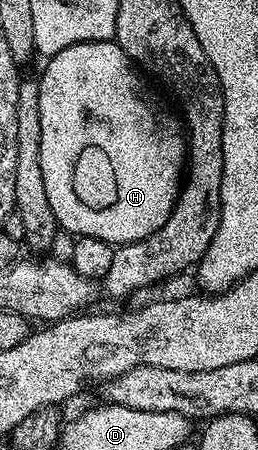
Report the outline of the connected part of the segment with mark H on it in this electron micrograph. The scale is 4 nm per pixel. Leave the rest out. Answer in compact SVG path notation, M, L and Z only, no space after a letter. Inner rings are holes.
M115 41L79 42L51 55L47 62L44 75L38 78L42 108L42 180L46 183L50 208L54 208L57 227L73 236L110 242L113 247L125 246L158 232L174 208L186 170L186 134L177 115L152 103L140 83L137 67Z

